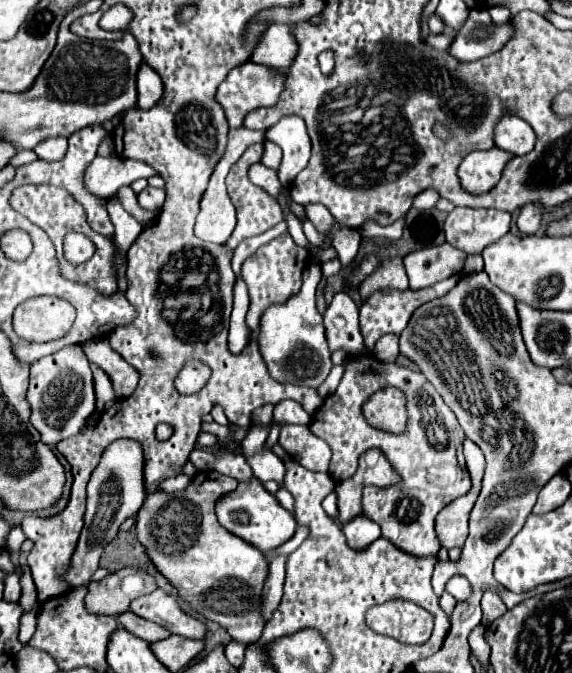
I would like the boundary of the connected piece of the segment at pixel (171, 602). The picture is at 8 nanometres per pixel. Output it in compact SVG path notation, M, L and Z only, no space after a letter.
M155 590L147 596L135 598L129 604L129 610L145 620L151 620L167 628L171 634L179 634L179 636L193 638L193 640L203 640L205 636L205 626L199 620L183 614L175 598L167 596L163 590Z

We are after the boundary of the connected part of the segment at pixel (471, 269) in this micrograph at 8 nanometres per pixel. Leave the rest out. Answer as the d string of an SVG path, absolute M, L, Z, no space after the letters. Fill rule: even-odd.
M481 254L468 255L463 266L463 274L472 274L484 269L484 261Z

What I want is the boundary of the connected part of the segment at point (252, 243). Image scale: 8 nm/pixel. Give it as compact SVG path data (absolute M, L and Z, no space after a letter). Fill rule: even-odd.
M279 222L279 224L273 226L271 230L259 234L259 236L253 236L253 238L243 240L243 242L235 248L235 254L233 254L233 272L239 274L239 272L241 272L241 264L243 264L245 258L249 258L259 246L263 246L263 244L267 244L269 240L281 236L285 230L287 230L287 224L285 224L285 222Z

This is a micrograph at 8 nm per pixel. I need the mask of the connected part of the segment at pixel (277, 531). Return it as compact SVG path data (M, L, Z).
M255 476L249 482L239 482L239 486L233 492L229 492L227 496L221 496L217 500L215 514L217 514L219 524L223 524L223 528L227 528L227 532L239 536L241 540L247 540L247 544L259 548L259 552L263 552L263 554L281 546L283 542L287 542L295 534L295 528L297 528L293 514L287 512L275 500L275 496L269 494L259 480L255 480Z

